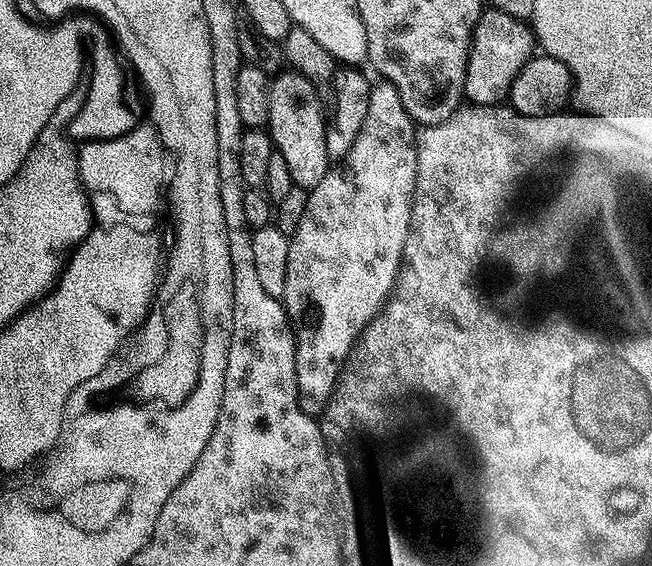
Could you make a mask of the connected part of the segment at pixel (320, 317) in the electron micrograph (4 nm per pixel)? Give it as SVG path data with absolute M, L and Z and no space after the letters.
M387 82L373 83L370 90L370 106L366 110L366 122L362 122L362 130L358 130L358 138L347 145L344 161L340 165L329 167L326 178L318 182L308 193L306 214L302 214L302 222L298 222L298 230L289 239L290 258L286 262L286 290L282 297L284 309L288 311L288 319L292 321L292 331L296 337L296 403L307 416L316 418L323 411L332 390L336 385L336 378L340 369L344 367L352 346L361 332L380 315L385 300L392 291L396 280L396 273L402 263L404 242L408 233L408 223L412 213L412 195L416 189L416 134L414 121L410 114L406 114L406 106L402 106L402 98L398 98L398 90Z

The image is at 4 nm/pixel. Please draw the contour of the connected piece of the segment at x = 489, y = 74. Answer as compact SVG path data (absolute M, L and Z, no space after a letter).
M488 6L480 13L476 28L472 32L472 49L468 55L466 66L466 82L464 83L465 97L474 104L500 104L509 99L514 78L526 66L526 62L532 59L537 51L538 41L533 29L527 23L510 14L502 14L502 10Z

